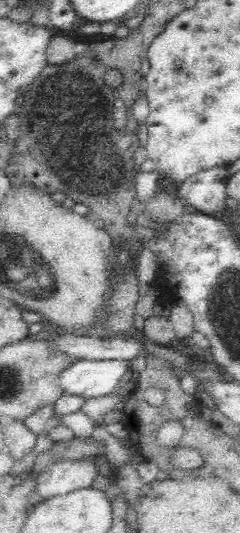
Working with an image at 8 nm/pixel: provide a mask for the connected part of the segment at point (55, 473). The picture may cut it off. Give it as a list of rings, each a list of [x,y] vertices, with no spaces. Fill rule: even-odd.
[[[95,459],[63,460],[50,464],[45,472],[39,474],[35,490],[42,498],[63,495],[77,488],[91,486],[91,481],[97,479],[98,475]]]

